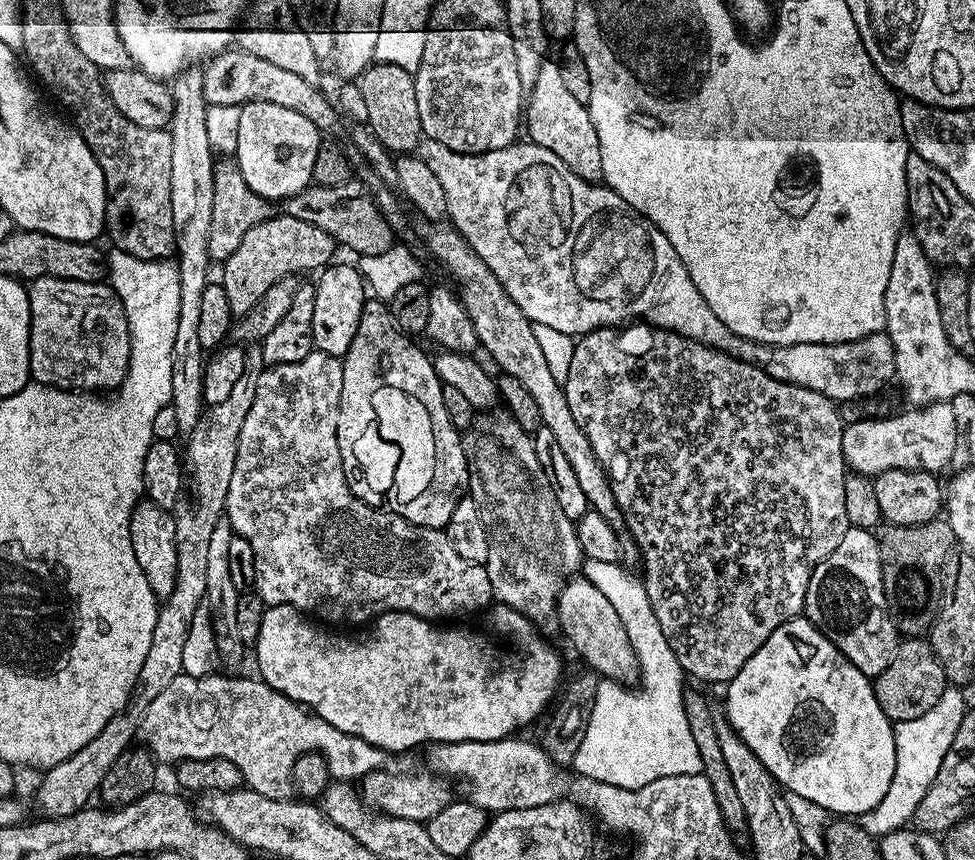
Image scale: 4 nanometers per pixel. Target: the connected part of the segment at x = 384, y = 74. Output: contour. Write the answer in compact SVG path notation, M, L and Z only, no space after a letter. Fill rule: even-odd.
M373 63L358 77L366 101L367 127L393 154L412 154L421 144L424 131L422 118L418 118L418 98L414 94L416 77L396 65Z

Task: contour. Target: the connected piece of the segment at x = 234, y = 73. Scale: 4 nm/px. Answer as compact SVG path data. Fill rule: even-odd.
M229 48L213 56L203 69L203 96L209 107L214 105L234 105L241 107L250 101L272 102L276 106L295 110L314 123L322 134L336 132L342 125L342 118L335 103L320 92L320 88L277 65L263 61L239 48Z

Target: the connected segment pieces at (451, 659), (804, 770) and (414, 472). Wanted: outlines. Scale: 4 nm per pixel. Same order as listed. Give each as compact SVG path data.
M497 603L487 609L486 615L488 617L481 622L480 628L448 628L452 626L441 626L439 623L424 620L409 612L384 612L371 621L370 627L367 629L369 632L365 636L328 636L327 627L313 622L300 609L291 608L289 604L273 604L264 609L262 630L258 630L258 642L254 646L256 664L260 667L258 676L265 684L269 684L282 695L289 696L305 709L311 710L330 726L351 736L362 738L376 748L383 748L388 754L404 752L407 748L418 747L419 744L429 743L428 745L431 745L433 742L457 744L463 740L507 740L513 734L519 733L516 732L519 728L534 723L544 711L543 716L549 711L550 705L557 699L562 688L560 679L564 676L564 664L560 661L559 650L552 648L551 642L548 641L551 639L522 614L506 607L505 604Z
M807 618L787 620L782 626L778 626L778 630L774 630L774 634L770 634L770 638L766 638L766 642L762 642L759 650L749 658L746 666L742 666L742 670L738 670L736 677L728 681L726 691L728 693L724 696L724 708L728 711L726 713L728 723L740 735L742 742L746 742L746 746L750 746L754 754L758 754L762 766L770 770L770 774L781 789L787 790L793 797L801 796L802 799L809 800L810 803L817 804L828 812L836 812L832 814L840 818L865 816L867 812L874 810L874 806L878 806L878 802L882 802L882 798L886 798L886 790L890 790L890 782L894 778L896 769L896 743L894 742L896 729L893 721L888 720L886 714L882 714L882 706L878 706L876 690L870 677L862 674L862 670L858 670L854 662L847 660L836 649L834 642L827 640Z
M375 298L365 299L362 318L358 318L358 330L354 334L354 342L350 342L350 350L342 358L344 369L342 370L342 398L338 414L338 450L342 454L346 482L359 500L365 500L367 504L373 504L376 508L383 508L398 514L418 526L447 529L450 514L454 514L454 506L466 495L468 463L464 457L461 433L451 424L442 402L443 383L436 375L436 365L416 343L413 337L401 332L400 327L394 322L391 307L385 301Z

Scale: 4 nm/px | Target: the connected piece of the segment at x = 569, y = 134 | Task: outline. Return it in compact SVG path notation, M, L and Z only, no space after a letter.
M546 62L542 70L538 70L538 78L534 78L531 88L526 92L526 132L527 139L533 144L550 150L550 154L558 154L578 178L600 182L604 179L602 170L602 150L598 142L598 130L594 130L594 122L588 113L588 105L578 102L570 89L562 83L562 70L559 63Z

